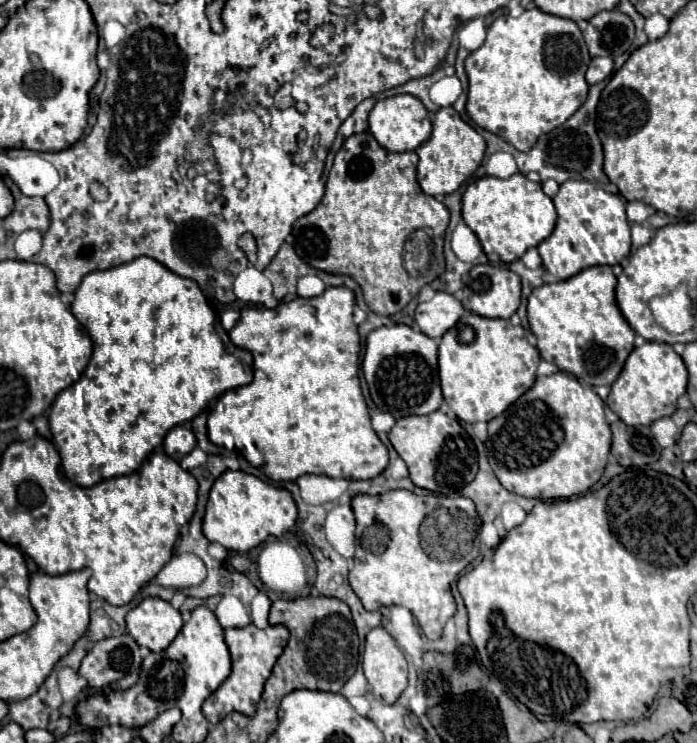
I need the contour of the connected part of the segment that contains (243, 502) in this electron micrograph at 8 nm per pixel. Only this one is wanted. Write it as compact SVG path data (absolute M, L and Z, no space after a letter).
M226 470L210 490L202 528L210 542L218 542L232 552L248 552L262 544L268 536L282 536L288 532L296 518L298 510L286 488L262 482L246 472Z

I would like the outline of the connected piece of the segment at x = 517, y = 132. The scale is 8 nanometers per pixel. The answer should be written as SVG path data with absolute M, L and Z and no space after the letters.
M538 8L524 10L518 18L500 16L488 28L486 42L466 58L466 74L468 74L468 116L484 130L490 130L510 142L516 150L528 152L540 134L562 126L586 100L588 84L582 76L590 64L590 54L582 36L582 58L580 58L580 28L576 22L546 14Z

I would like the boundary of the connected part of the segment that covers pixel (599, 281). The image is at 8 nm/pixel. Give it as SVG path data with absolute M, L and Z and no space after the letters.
M592 266L568 280L544 284L538 290L532 290L528 298L528 320L530 320L530 330L538 338L540 356L548 362L554 362L560 370L574 374L580 382L586 382L592 386L602 386L602 384L610 386L620 376L624 362L634 348L634 338L636 338L636 332L626 322L626 318L622 316L616 304L614 288L616 288L616 276L612 268Z

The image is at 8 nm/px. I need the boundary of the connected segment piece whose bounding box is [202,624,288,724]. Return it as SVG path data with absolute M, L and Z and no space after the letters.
M250 624L246 628L226 630L226 644L228 644L228 650L232 656L232 672L220 684L220 688L206 698L206 702L202 706L204 716L210 724L218 724L230 712L240 712L244 716L256 714L256 704L262 696L264 682L268 680L286 642L288 642L288 630L284 626L268 626L268 628L260 630L254 624Z

